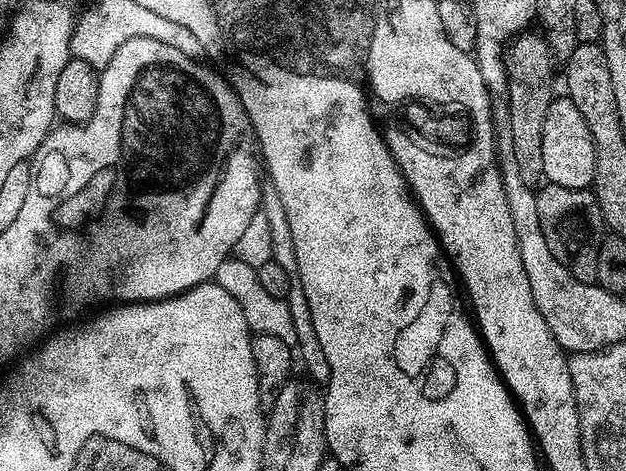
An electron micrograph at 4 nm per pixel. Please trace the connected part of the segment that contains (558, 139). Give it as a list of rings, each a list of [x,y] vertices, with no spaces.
[[[565,94],[551,99],[548,114],[544,114],[542,157],[544,166],[540,172],[546,175],[545,179],[549,183],[565,188],[590,188],[593,185],[596,150],[592,130],[588,130],[588,122],[584,122],[584,114],[580,114],[576,102],[572,102]]]

